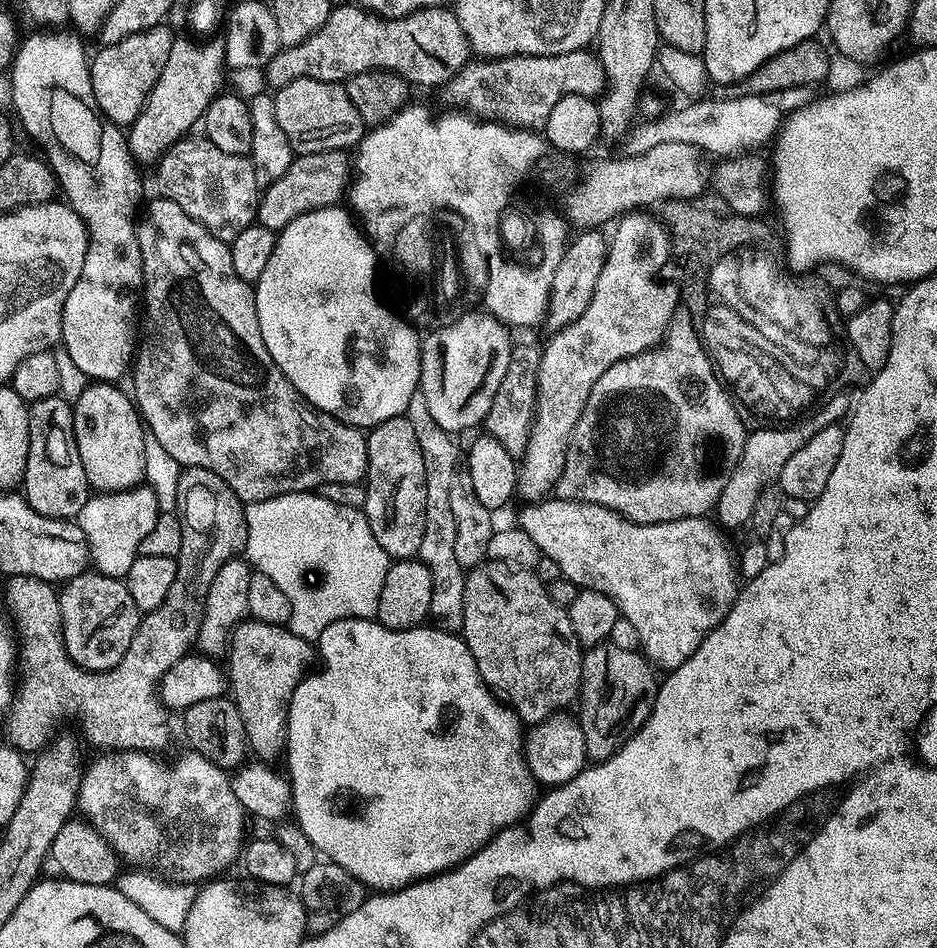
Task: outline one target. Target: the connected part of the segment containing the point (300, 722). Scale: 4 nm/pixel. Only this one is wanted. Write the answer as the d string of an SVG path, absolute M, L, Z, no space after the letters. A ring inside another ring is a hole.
M375 618L371 620L339 620L338 622L330 622L330 626L326 626L326 630L322 630L318 641L318 656L319 659L320 656L324 659L324 669L321 672L313 671L311 674L305 675L299 686L294 690L294 694L288 703L288 735L286 737L288 771L286 771L286 776L292 785L292 810L294 816L296 814L294 820L317 850L323 855L325 852L328 855L325 857L331 863L342 866L342 870L346 870L354 878L361 880L365 889L375 890L377 893L395 892L397 888L405 888L407 884L415 884L417 880L426 880L430 876L439 876L441 872L448 872L451 868L457 868L461 862L469 860L475 852L486 847L503 828L510 828L513 824L521 823L528 813L532 811L538 799L538 785L535 778L532 777L532 771L528 769L527 761L524 760L524 737L526 732L522 727L522 721L515 711L501 702L496 693L484 683L484 679L478 674L478 666L470 654L468 644L457 633L444 632L441 628L435 626L417 626L399 632L393 628L382 626L379 620Z

